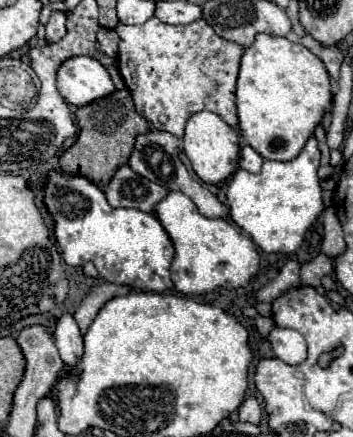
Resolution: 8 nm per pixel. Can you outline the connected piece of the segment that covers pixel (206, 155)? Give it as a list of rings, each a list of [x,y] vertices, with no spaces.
[[[210,111],[194,113],[186,123],[184,133],[184,153],[192,163],[194,173],[206,184],[217,185],[226,181],[236,169],[238,169],[238,153],[240,153],[240,141],[238,133],[224,123],[218,115]]]

